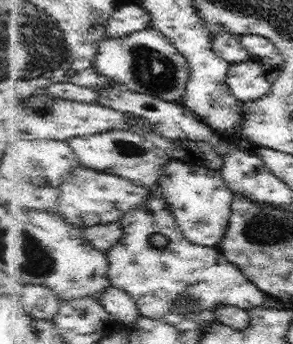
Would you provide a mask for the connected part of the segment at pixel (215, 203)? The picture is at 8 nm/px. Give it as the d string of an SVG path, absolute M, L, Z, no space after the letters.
M173 158L162 172L159 190L166 194L179 225L185 235L199 245L220 247L231 228L235 190L228 184L221 170L192 165Z

